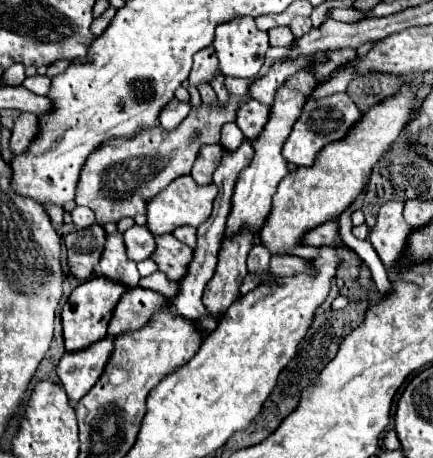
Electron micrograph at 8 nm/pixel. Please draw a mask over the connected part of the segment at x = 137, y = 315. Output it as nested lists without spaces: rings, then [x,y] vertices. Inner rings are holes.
[[[140,286],[128,290],[114,308],[112,320],[108,324],[108,334],[120,336],[124,332],[144,328],[150,316],[156,314],[160,304],[164,304],[164,296],[154,290],[146,290]]]

